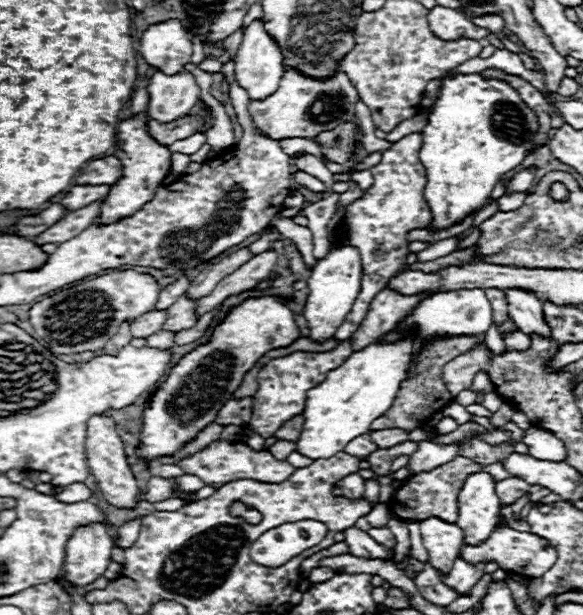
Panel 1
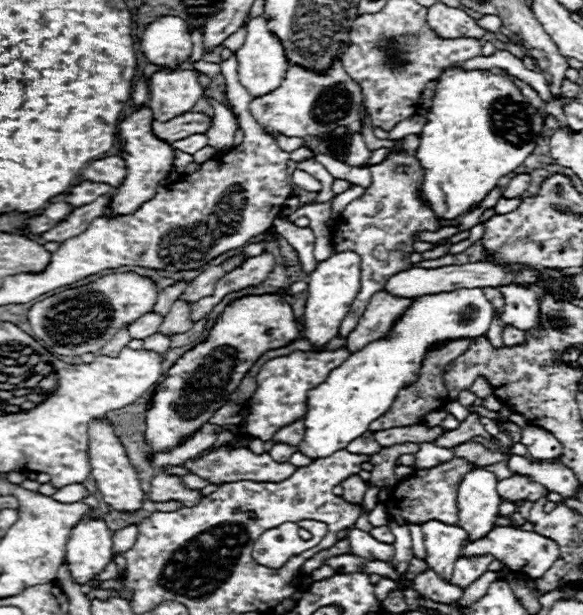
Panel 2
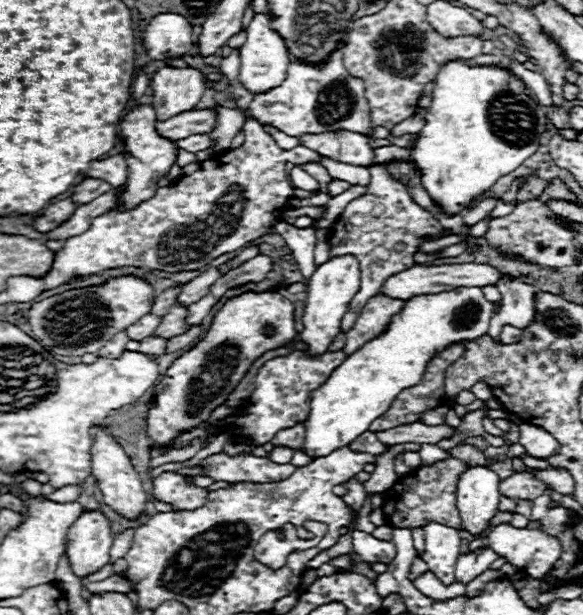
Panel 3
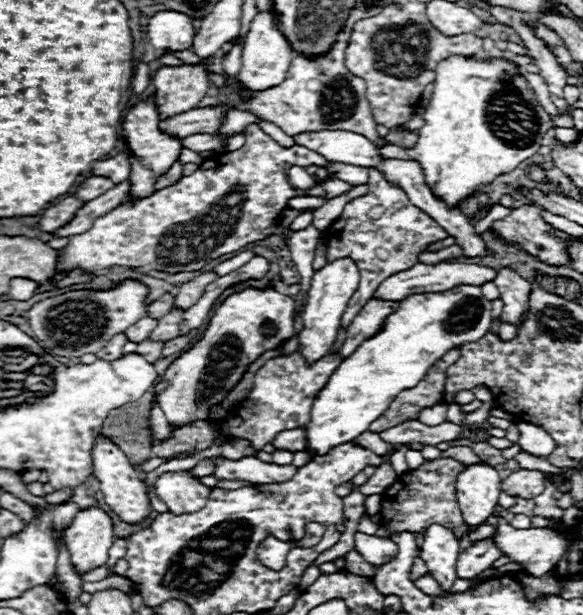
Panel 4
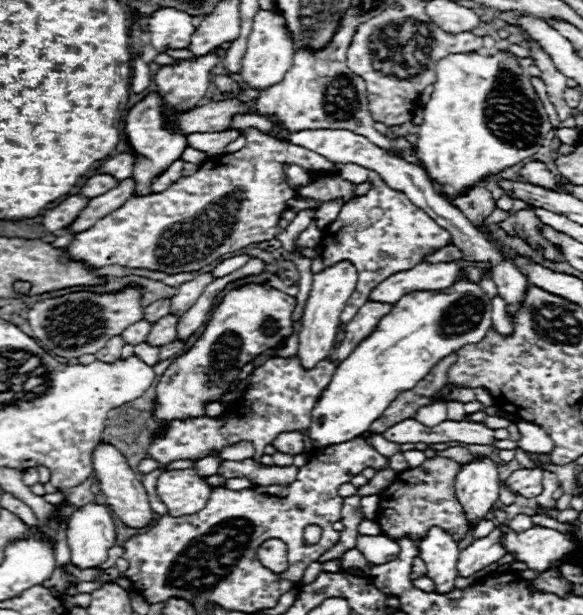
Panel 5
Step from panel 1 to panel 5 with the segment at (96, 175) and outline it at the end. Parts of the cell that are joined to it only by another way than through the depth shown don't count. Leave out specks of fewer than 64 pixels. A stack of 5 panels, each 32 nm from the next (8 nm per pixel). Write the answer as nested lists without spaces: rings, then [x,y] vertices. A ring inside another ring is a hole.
[[[118,154],[106,162],[98,164],[98,174],[110,174],[118,182],[126,180],[132,176],[132,166],[134,166],[134,156],[132,154]]]

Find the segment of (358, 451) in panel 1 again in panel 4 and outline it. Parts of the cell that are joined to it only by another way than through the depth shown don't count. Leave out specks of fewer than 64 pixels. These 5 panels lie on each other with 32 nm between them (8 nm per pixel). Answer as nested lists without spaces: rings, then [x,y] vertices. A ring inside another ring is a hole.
[[[372,432],[360,434],[360,436],[356,438],[356,444],[360,444],[362,448],[366,448],[366,450],[370,450],[370,452],[374,452],[374,454],[380,454],[380,456],[390,454],[390,452],[394,450],[394,446],[382,442],[382,440],[378,438],[378,434],[372,434]]]

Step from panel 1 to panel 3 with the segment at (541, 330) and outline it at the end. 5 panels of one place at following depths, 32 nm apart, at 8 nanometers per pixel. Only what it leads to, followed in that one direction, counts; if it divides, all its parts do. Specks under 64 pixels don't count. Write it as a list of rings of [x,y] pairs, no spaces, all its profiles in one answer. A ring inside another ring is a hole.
[[[514,278],[514,280],[500,280],[498,290],[502,294],[502,310],[492,318],[488,334],[499,343],[500,330],[504,324],[526,328],[534,320],[536,314],[534,294],[538,288]]]

